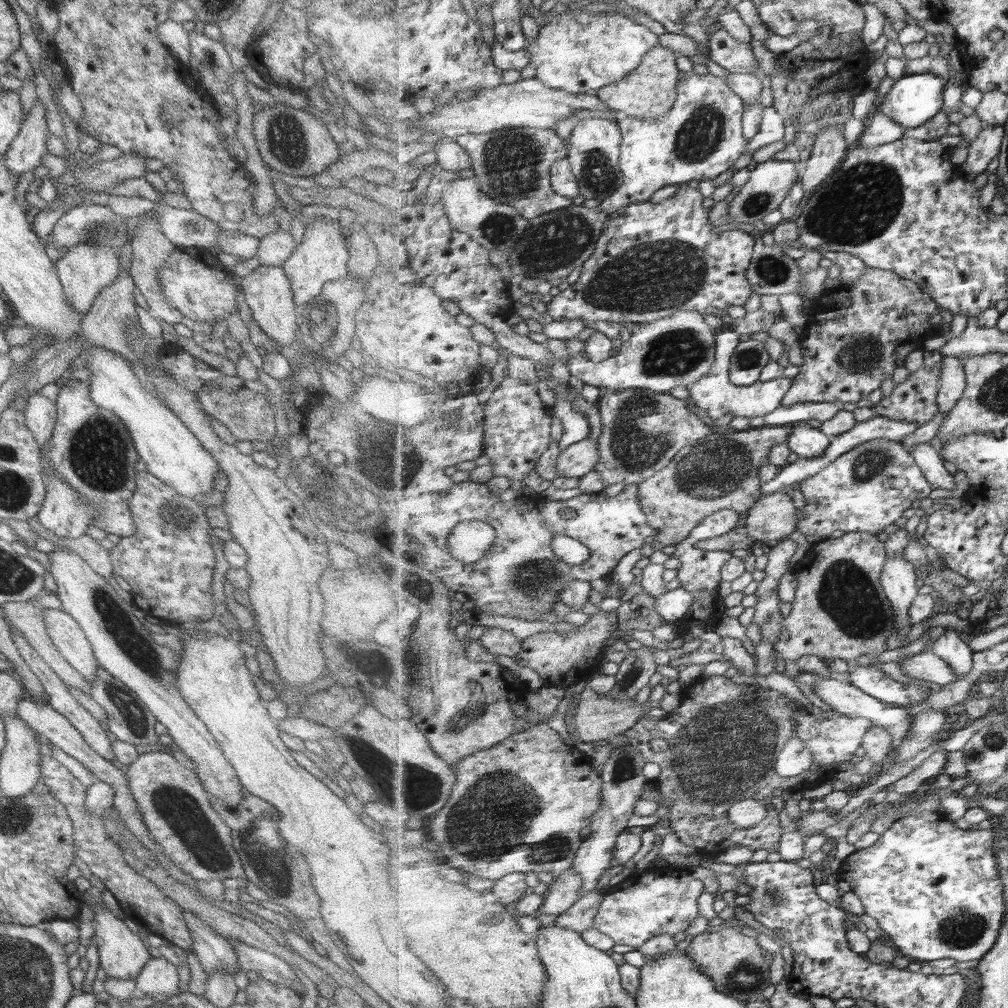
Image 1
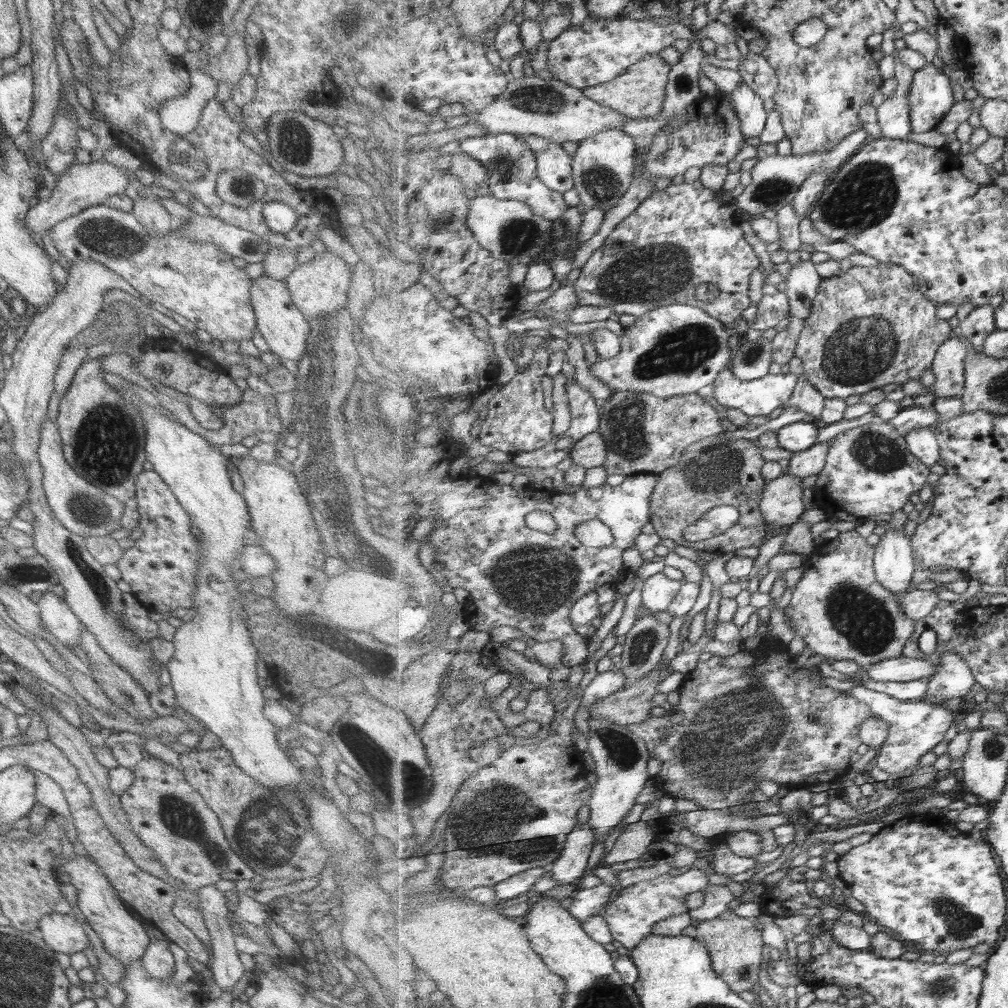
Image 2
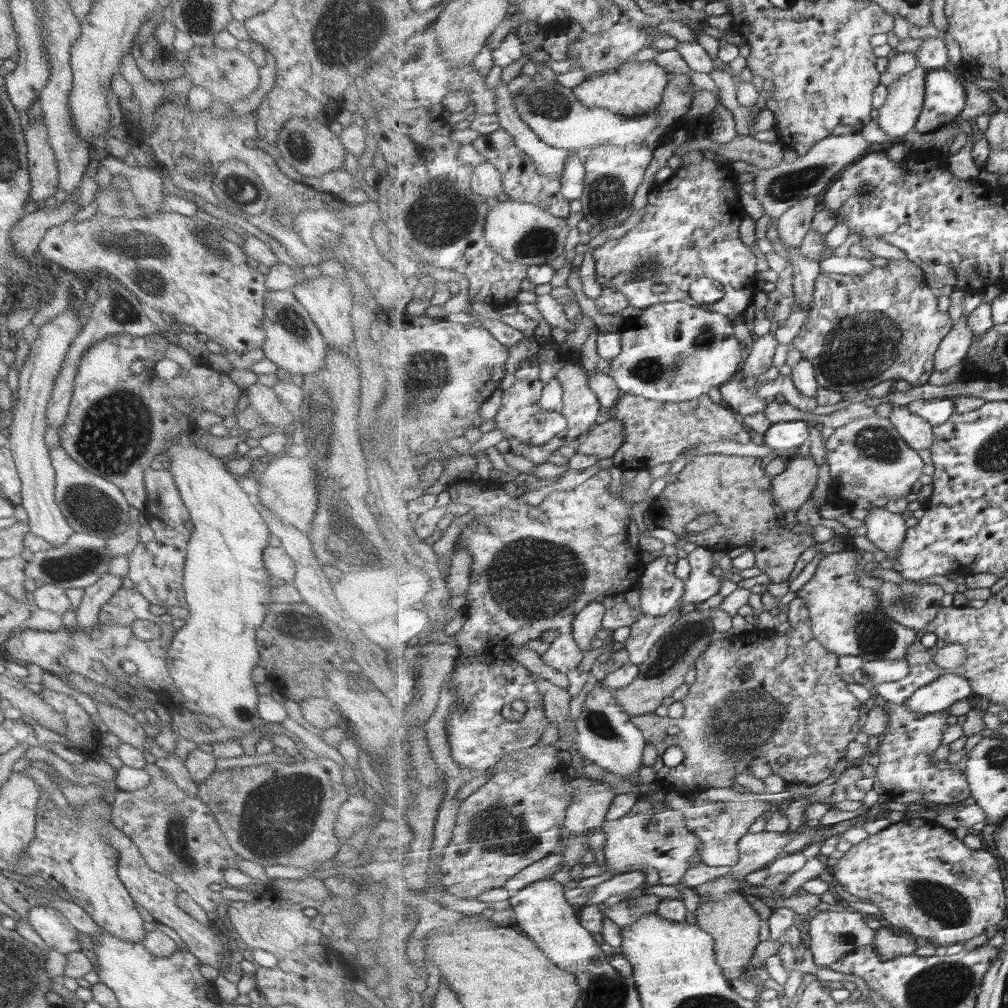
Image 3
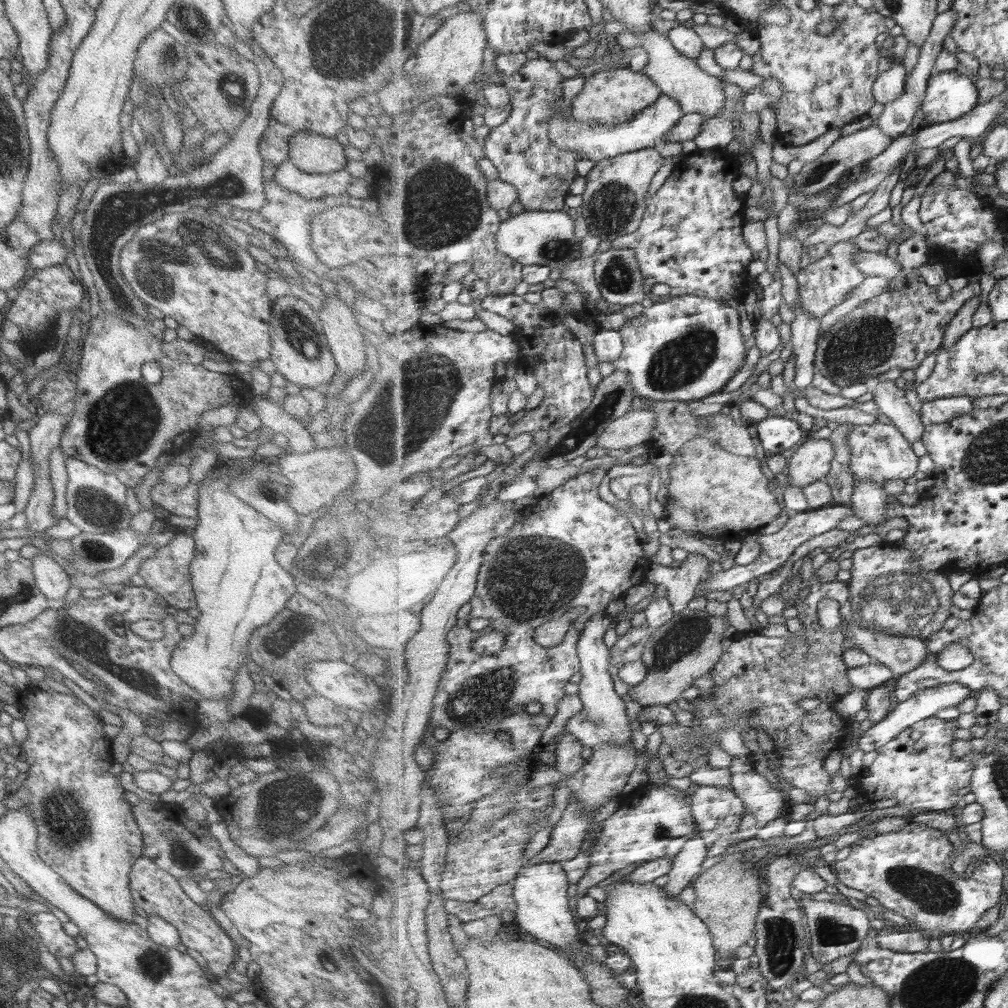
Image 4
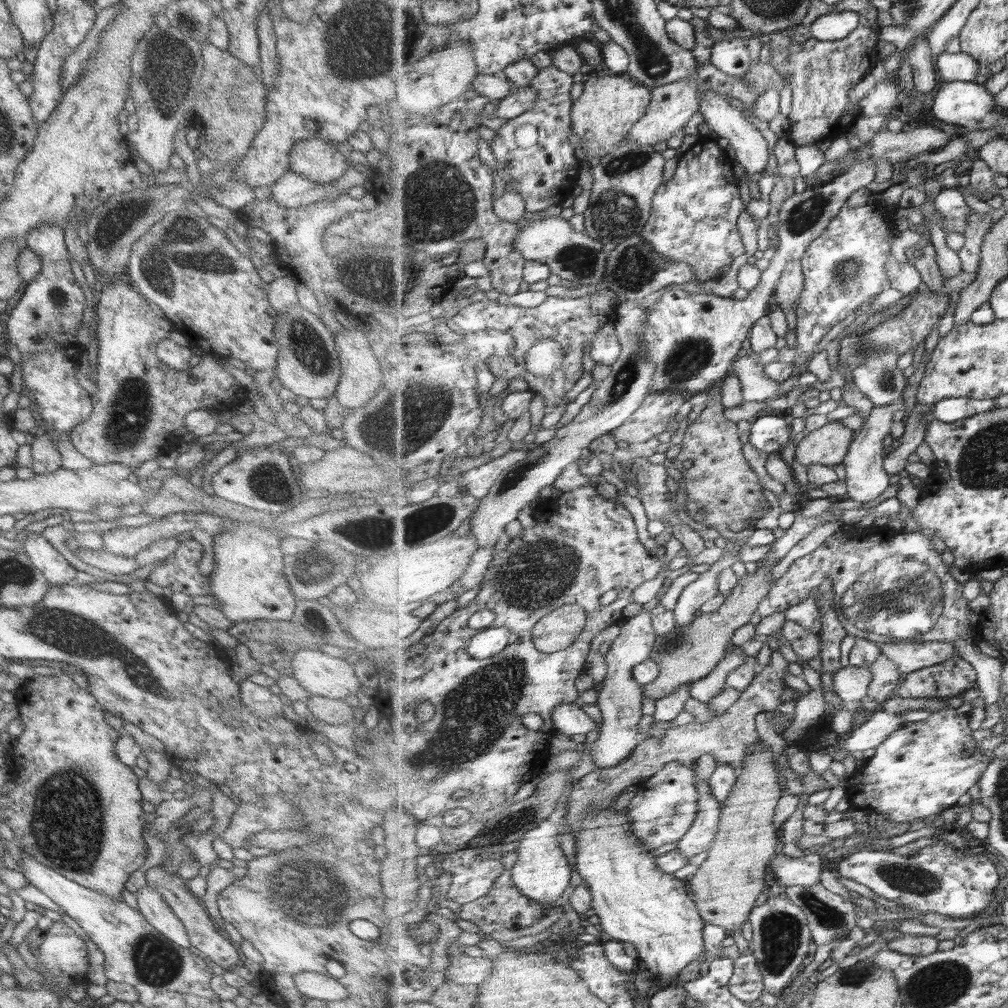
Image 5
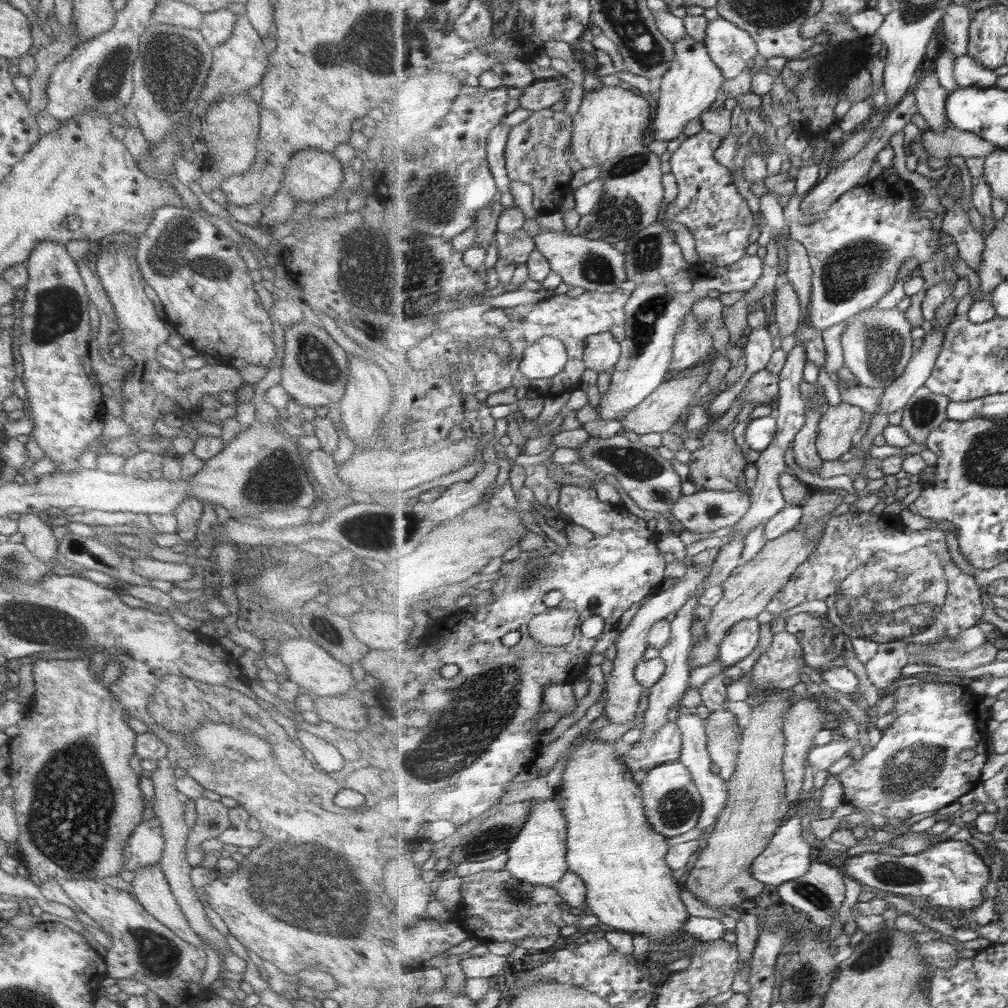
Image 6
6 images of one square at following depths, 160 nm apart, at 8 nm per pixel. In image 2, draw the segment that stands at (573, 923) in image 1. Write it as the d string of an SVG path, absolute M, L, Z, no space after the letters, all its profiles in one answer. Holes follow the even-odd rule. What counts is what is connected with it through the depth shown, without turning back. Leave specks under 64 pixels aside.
M602 884L589 889L580 888L573 894L573 902L570 905L570 912L583 923L591 916L601 915L605 906L612 901L615 896L615 888L609 884Z

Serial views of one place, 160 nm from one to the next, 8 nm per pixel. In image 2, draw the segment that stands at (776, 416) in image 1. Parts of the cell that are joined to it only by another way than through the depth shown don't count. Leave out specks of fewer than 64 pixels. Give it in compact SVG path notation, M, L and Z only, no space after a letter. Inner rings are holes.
M802 372L798 375L798 383L795 392L786 407L794 407L809 415L809 418L816 421L821 419L825 410L825 398L819 390L815 389L808 376Z

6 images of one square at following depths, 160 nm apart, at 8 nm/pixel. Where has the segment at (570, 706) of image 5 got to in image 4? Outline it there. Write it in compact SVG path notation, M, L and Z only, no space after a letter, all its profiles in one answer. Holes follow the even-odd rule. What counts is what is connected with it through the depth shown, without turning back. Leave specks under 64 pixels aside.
M605 612L597 613L586 626L586 630L578 642L578 651L582 662L580 670L582 680L578 684L578 696L583 702L583 709L571 717L565 727L570 730L573 736L577 737L577 740L580 740L585 746L589 745L591 749L603 743L626 745L631 743L629 738L633 734L626 710L629 701L619 689L618 681L614 681L611 672L609 672L609 666L612 665L610 663L611 648L603 642L605 632L614 622L615 620L611 618L611 615Z

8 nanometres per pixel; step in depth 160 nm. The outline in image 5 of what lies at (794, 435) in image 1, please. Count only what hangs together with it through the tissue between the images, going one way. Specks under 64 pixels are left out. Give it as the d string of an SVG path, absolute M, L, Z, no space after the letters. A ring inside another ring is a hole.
M763 412L752 420L750 442L769 455L779 450L794 436L786 413Z

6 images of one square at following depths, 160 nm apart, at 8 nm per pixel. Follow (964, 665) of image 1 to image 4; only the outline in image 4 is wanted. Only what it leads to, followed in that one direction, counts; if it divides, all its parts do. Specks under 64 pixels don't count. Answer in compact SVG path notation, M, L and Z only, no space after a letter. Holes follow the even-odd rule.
M961 683L945 684L915 693L914 696L907 699L905 702L898 703L896 709L892 713L889 713L887 717L873 724L871 728L864 733L857 734L855 747L861 749L863 752L871 752L871 750L877 751L882 746L890 743L894 738L897 738L901 732L914 726L915 723L933 717L933 714L937 714L937 712L943 710L943 708L957 706L957 704L961 704L963 700L967 700L969 696L974 694L976 693L974 693L971 688Z

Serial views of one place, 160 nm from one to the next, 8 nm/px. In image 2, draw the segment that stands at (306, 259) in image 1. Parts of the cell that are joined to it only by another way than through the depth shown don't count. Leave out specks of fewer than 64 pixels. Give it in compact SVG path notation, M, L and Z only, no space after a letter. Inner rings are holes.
M323 250L316 252L311 261L303 265L297 263L296 268L288 273L283 283L293 306L309 321L335 314L340 308L346 306L345 292L349 286L350 271L347 263L341 262L337 255Z

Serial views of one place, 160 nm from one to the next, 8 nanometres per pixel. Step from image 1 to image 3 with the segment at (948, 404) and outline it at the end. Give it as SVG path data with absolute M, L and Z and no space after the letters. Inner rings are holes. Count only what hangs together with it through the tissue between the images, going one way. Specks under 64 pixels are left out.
M962 315L953 325L951 332L942 340L935 355L935 368L943 372L955 364L961 364L974 343L974 330L969 326L968 315Z

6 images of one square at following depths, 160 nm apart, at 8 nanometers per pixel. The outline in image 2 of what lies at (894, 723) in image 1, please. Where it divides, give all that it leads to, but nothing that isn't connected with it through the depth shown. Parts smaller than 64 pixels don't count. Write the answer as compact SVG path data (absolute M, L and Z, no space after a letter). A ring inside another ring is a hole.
M863 684L853 686L845 694L866 702L872 708L874 715L893 725L887 742L878 751L876 766L892 774L894 776L894 784L899 782L901 778L907 778L907 776L915 774L918 769L917 766L921 762L921 756L925 756L927 752L932 752L940 742L943 742L945 736L947 736L947 730L951 728L951 724L955 724L960 717L959 714L940 704L929 703L925 700L905 702L887 694L870 690Z

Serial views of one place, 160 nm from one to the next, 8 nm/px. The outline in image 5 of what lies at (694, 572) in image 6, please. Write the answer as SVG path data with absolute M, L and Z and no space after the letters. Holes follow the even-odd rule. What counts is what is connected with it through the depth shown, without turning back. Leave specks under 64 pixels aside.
M651 606L645 607L638 615L622 621L620 634L610 643L606 654L608 662L605 686L598 694L597 705L602 712L602 722L599 738L591 744L585 745L590 749L595 768L608 769L621 764L632 756L639 746L639 722L643 718L643 685L636 682L634 668L650 658L656 643L653 613Z

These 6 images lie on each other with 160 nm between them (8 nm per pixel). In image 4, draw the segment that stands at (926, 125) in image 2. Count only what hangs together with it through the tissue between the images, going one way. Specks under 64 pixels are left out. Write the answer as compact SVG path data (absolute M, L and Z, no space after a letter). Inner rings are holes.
M943 72L930 78L921 109L929 126L960 119L979 102L978 86L967 74Z

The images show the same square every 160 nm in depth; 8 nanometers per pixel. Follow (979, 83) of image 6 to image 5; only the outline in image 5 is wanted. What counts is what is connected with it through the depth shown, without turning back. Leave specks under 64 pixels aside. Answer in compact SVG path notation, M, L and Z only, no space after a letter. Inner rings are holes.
M962 51L959 54L941 54L937 58L937 70L940 82L975 82L979 76L980 63Z

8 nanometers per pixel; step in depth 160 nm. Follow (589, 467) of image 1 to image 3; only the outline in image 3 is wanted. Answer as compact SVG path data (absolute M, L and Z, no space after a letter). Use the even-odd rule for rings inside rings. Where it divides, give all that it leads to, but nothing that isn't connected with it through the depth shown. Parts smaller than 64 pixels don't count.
M611 419L595 425L583 438L577 452L591 454L599 459L614 458L627 439L625 424L621 420Z

